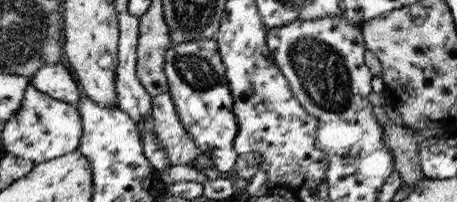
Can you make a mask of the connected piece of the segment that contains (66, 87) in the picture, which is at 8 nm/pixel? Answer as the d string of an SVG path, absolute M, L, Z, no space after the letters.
M65 62L40 68L30 78L30 83L35 85L40 92L72 105L77 105L82 98L82 89Z

